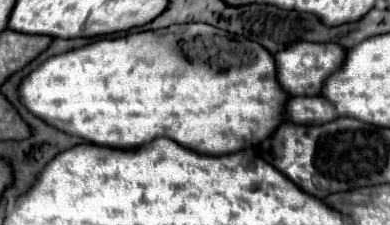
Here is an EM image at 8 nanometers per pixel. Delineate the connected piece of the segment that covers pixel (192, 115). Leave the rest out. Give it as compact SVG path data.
M176 24L170 28L162 28L162 30L154 30L154 32L136 32L136 34L126 34L122 38L102 38L96 40L94 44L88 44L84 48L78 50L70 50L66 54L60 56L52 56L50 60L46 60L40 68L36 68L30 76L24 78L22 86L20 86L20 98L26 104L26 108L40 116L42 120L50 122L52 126L86 138L94 144L100 146L112 146L112 148L136 148L142 146L144 142L150 142L152 138L158 136L166 136L172 138L174 142L188 146L190 150L196 150L200 154L212 154L212 156L220 156L220 154L232 154L238 152L242 148L260 144L262 140L272 136L272 130L280 124L284 124L284 118L280 118L280 110L284 110L284 102L288 102L288 94L284 94L284 90L280 90L280 86L276 86L276 62L274 56L264 50L264 46L260 46L258 42L252 42L244 36L234 36L228 34L216 26L210 24Z

